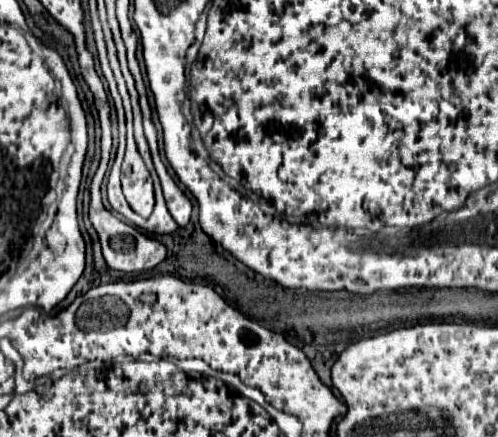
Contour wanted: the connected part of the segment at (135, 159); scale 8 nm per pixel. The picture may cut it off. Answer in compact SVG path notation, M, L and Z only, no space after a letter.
M130 108L126 112L126 126L128 126L128 146L122 164L122 190L130 208L140 216L148 218L154 208L154 186L152 186L150 172L136 148Z

